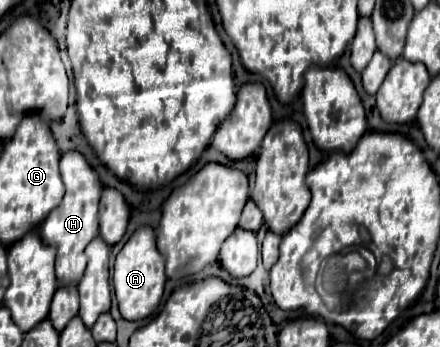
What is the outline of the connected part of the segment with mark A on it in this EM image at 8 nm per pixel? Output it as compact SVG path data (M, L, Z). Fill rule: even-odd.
M140 228L124 244L122 252L116 258L114 276L112 276L118 308L120 308L120 314L124 320L136 322L136 320L144 320L150 314L154 314L154 310L158 308L158 304L162 300L162 292L164 292L164 282L166 282L164 264L166 264L166 260L156 250L156 238L154 238L152 228Z

